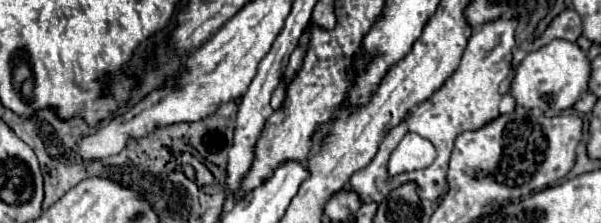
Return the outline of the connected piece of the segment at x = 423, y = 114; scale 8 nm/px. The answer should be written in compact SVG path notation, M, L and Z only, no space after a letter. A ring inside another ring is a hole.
M510 17L510 19L488 21L478 31L472 33L458 69L446 79L446 83L430 99L426 99L414 111L410 111L410 115L386 135L386 139L380 143L380 149L378 149L376 157L372 159L372 163L352 175L348 187L354 189L356 193L360 193L364 203L382 201L384 197L390 195L390 191L402 187L404 183L416 183L420 199L428 199L428 201L436 201L448 191L448 161L454 151L456 137L466 131L476 131L500 115L498 105L504 97L500 87L506 79L510 79L512 49L516 47L516 29L518 29L518 17ZM408 131L414 131L414 133L426 137L436 147L438 155L430 167L426 167L422 171L402 173L396 179L388 181L386 179L388 177L386 175L388 159Z

